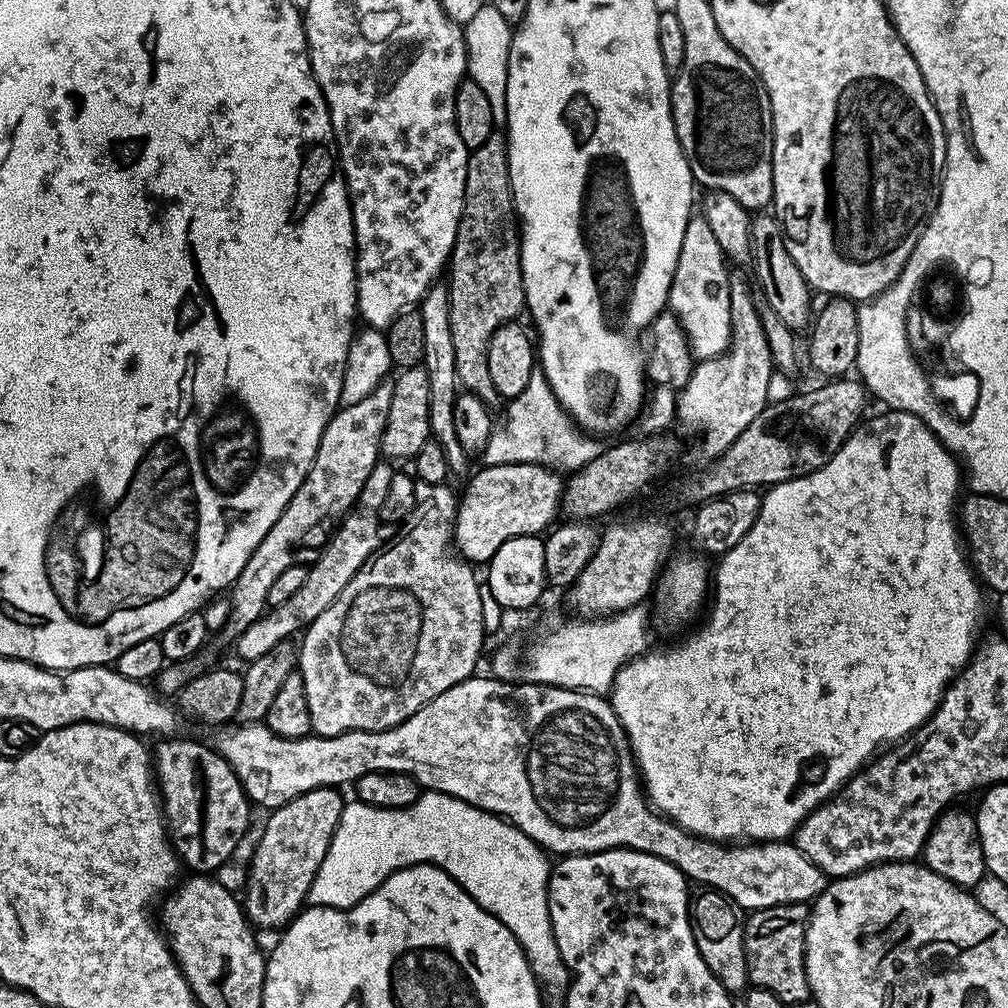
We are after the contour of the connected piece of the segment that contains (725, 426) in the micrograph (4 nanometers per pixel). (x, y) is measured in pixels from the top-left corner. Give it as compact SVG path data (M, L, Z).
M729 275L728 285L730 286L730 342L728 349L720 356L715 356L709 360L701 360L695 365L690 374L690 382L679 389L676 397L676 417L675 419L692 432L704 432L700 436L700 452L704 458L715 458L720 456L762 414L762 410L770 403L768 387L772 384L772 372L774 365L770 354L770 344L766 342L766 330L762 330L762 318L758 300L752 297L752 292L748 289L748 280L744 276Z

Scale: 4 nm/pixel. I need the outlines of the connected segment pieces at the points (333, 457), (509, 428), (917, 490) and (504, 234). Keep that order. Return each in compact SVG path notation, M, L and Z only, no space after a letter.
M387 378L370 390L362 402L341 406L330 417L302 486L298 486L278 522L274 522L266 538L258 542L254 554L250 554L235 584L231 585L228 620L218 632L222 643L231 645L255 620L265 615L269 607L270 586L285 570L290 570L290 566L295 564L311 566L324 552L338 522L357 503L370 470L374 470L381 459L380 439L386 430L386 418L390 418L390 398L394 398L394 386Z
M539 368L531 372L526 389L514 396L507 404L505 426L495 427L483 452L483 463L490 465L541 464L570 474L586 462L592 462L602 451L599 439L586 437L558 402L548 379Z
M884 410L881 416L873 420L865 419L859 426L844 439L844 445L838 449L825 464L818 470L814 470L805 476L799 476L793 480L787 480L781 484L771 485L763 493L758 518L754 526L729 552L719 557L720 565L714 568L714 596L716 601L707 609L708 621L697 632L692 632L681 644L673 648L656 648L645 651L634 657L628 663L621 666L612 683L610 703L618 722L624 728L628 736L628 747L632 750L632 758L636 762L638 775L642 781L642 791L649 804L662 816L673 820L686 832L691 832L697 838L714 840L717 842L784 842L795 833L796 828L808 815L823 804L825 800L832 799L843 788L844 783L855 776L869 760L873 759L885 746L891 746L909 736L916 729L926 723L934 714L934 710L940 705L940 697L944 689L956 679L961 668L972 659L974 649L977 647L976 635L980 632L980 619L984 616L984 596L980 593L981 581L978 579L971 563L966 559L965 549L962 547L962 532L958 527L958 497L962 488L962 468L957 457L953 456L943 442L926 427L918 417L909 412L897 412Z
M494 130L482 146L471 149L466 166L464 205L452 247L450 263L446 268L446 283L450 294L450 335L454 341L454 366L460 379L459 387L472 392L482 403L492 406L498 397L494 378L490 378L490 338L498 326L515 321L519 312L525 311L524 279L520 265L520 233L516 206L512 202L512 183L508 165L508 137L503 131Z

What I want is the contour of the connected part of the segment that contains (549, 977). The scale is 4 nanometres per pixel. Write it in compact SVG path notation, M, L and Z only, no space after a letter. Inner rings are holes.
M424 790L418 799L405 808L379 808L352 798L345 803L342 818L338 818L334 838L330 838L330 850L326 850L326 858L322 858L318 874L314 874L307 903L318 908L352 908L375 888L382 886L382 882L386 882L390 874L415 864L433 864L450 878L457 880L461 890L470 894L470 898L474 898L478 906L482 906L490 915L498 918L498 922L508 927L510 934L514 934L514 938L524 949L528 964L541 984L543 995L563 1001L568 994L570 973L558 950L558 942L554 938L550 922L550 860L547 858L549 859L545 849L535 844L521 828L514 827L502 816L495 816L493 812L487 812L478 806L470 806L470 802L462 802L450 794Z

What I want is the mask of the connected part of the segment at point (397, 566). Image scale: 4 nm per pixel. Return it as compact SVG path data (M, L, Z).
M421 483L416 490L416 508L413 509L411 514L401 523L400 528L404 530L404 533L393 542L392 545L381 547L375 554L372 554L365 560L365 564L361 566L360 572L354 574L350 578L349 584L344 590L336 595L336 599L333 600L330 606L326 606L326 610L322 610L322 614L318 614L318 618L314 618L314 622L309 624L302 633L302 639L298 644L298 670L302 674L302 682L306 682L306 704L310 706L310 722L312 723L312 732L317 736L337 736L343 732L381 732L387 728L393 728L398 726L406 718L410 718L410 714L417 712L419 708L426 702L430 702L434 698L438 698L438 694L442 694L446 690L450 690L450 686L454 686L458 682L468 679L477 671L476 663L480 660L480 651L484 648L484 639L486 639L486 633L484 630L484 623L482 622L482 598L480 597L480 589L482 587L481 581L476 581L476 576L473 565L469 561L461 558L459 555L454 554L454 525L456 522L456 505L458 503L457 493L452 493L448 489L447 483L441 484L423 484Z

